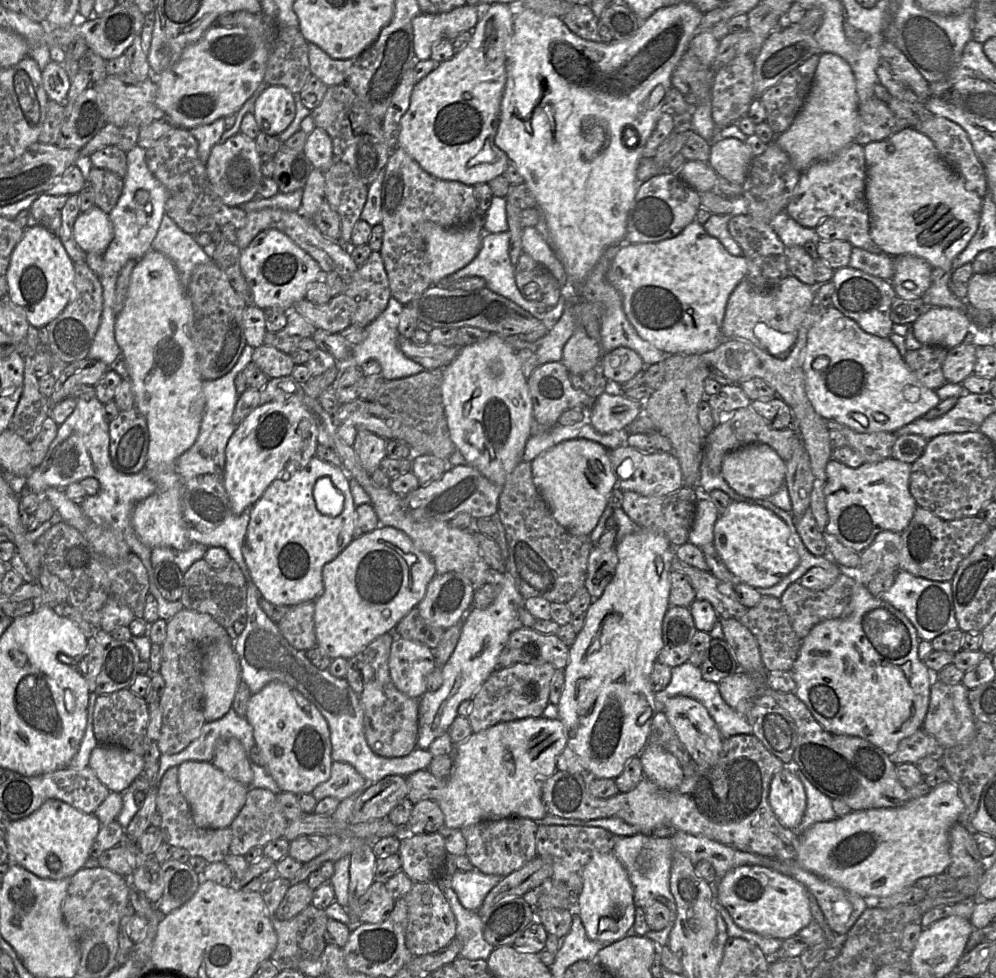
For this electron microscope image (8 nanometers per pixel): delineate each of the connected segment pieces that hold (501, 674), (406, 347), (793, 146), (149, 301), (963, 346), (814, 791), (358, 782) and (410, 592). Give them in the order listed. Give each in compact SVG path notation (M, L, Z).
M518 663L497 668L471 698L467 719L472 732L480 732L500 722L540 717L549 703L549 693L556 668L550 663Z
M405 337L400 338L399 347L406 357L421 364L425 370L444 368L463 348L431 344L429 342L419 346Z
M822 53L813 84L806 101L794 122L784 133L775 137L775 143L785 151L795 169L805 171L812 163L828 160L855 141L859 100L856 81L849 63L833 53Z
M148 251L131 273L114 331L132 384L134 406L145 417L150 436L144 470L156 482L157 490L136 505L132 526L151 548L182 550L192 543L183 526L179 478L173 470L177 459L195 443L205 411L204 380L192 339L192 324L192 303L173 262L159 251Z
M962 342L948 351L943 362L943 374L946 382L962 383L967 376L974 373L976 348L975 343Z
M796 763L785 764L794 772L802 782L806 795L807 806L801 823L796 827L795 832L803 834L808 828L817 822L828 822L838 818L832 807L832 799L819 791L804 775Z
M333 761L330 777L317 785L311 795L317 802L325 797L334 797L341 801L354 793L361 793L368 785L352 765Z
M379 526L352 542L322 569L324 591L315 602L316 643L331 659L350 659L376 638L391 632L423 599L428 584L437 575L431 558L420 551L401 530Z

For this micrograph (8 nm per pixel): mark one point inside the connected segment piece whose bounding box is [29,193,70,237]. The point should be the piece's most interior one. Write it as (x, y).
(47, 210)

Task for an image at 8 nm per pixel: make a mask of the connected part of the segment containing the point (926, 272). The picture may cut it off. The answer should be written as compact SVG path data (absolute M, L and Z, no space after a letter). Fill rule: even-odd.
M901 255L894 258L894 274L890 282L897 296L904 299L922 298L931 284L933 267L923 258Z

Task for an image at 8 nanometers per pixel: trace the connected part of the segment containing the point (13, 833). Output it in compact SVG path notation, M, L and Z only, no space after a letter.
M49 799L29 816L11 821L4 831L9 854L7 862L19 864L40 878L53 880L71 878L84 867L85 862L90 857L89 851L101 826L99 819L93 813L83 813L66 802Z

